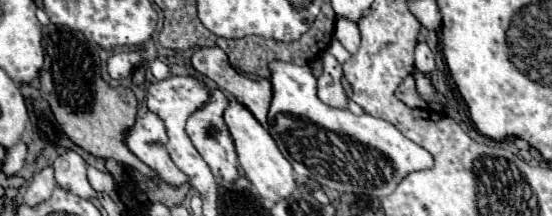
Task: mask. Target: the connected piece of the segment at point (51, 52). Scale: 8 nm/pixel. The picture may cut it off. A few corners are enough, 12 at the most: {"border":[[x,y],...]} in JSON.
{"border":[[43,27],[43,97],[83,151],[157,179],[125,145],[137,99],[93,43]]}

